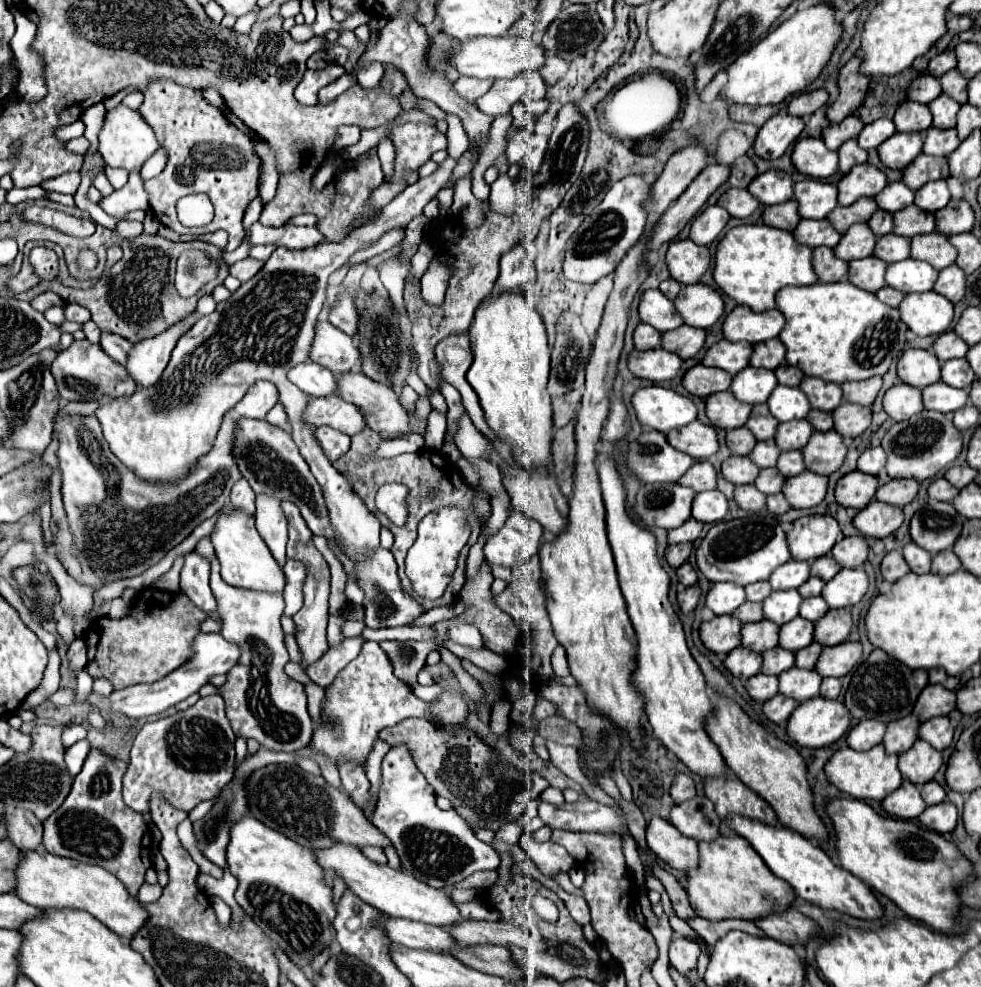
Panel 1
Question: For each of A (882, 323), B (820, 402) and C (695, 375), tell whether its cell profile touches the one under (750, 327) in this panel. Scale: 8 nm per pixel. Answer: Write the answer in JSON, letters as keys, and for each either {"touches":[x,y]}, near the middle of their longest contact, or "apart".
{"A":{"touches":[784,319]},"B":"apart","C":"apart"}

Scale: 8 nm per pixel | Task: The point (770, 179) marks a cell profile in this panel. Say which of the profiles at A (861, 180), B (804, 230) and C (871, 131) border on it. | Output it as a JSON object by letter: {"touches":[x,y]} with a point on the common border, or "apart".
{"A":"apart","B":"apart","C":"apart"}

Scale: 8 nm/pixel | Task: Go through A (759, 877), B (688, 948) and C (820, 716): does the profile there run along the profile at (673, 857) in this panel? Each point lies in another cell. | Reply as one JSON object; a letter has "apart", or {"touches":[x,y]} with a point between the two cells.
{"A":{"touches":[697,858]},"B":"apart","C":"apart"}

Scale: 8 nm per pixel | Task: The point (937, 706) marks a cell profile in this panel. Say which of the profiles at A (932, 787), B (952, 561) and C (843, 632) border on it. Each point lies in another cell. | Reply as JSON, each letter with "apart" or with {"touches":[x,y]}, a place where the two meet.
{"A":"apart","B":"apart","C":"apart"}

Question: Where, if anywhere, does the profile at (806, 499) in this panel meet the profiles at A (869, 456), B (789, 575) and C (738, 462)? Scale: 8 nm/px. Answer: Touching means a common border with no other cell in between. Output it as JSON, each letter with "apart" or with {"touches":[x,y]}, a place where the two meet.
{"A":"apart","B":"apart","C":"apart"}

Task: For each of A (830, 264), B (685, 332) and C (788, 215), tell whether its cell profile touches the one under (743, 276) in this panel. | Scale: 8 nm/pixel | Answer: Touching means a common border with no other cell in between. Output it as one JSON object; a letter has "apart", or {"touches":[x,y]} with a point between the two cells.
{"A":{"touches":[814,266]},"B":"apart","C":{"touches":[776,227]}}

